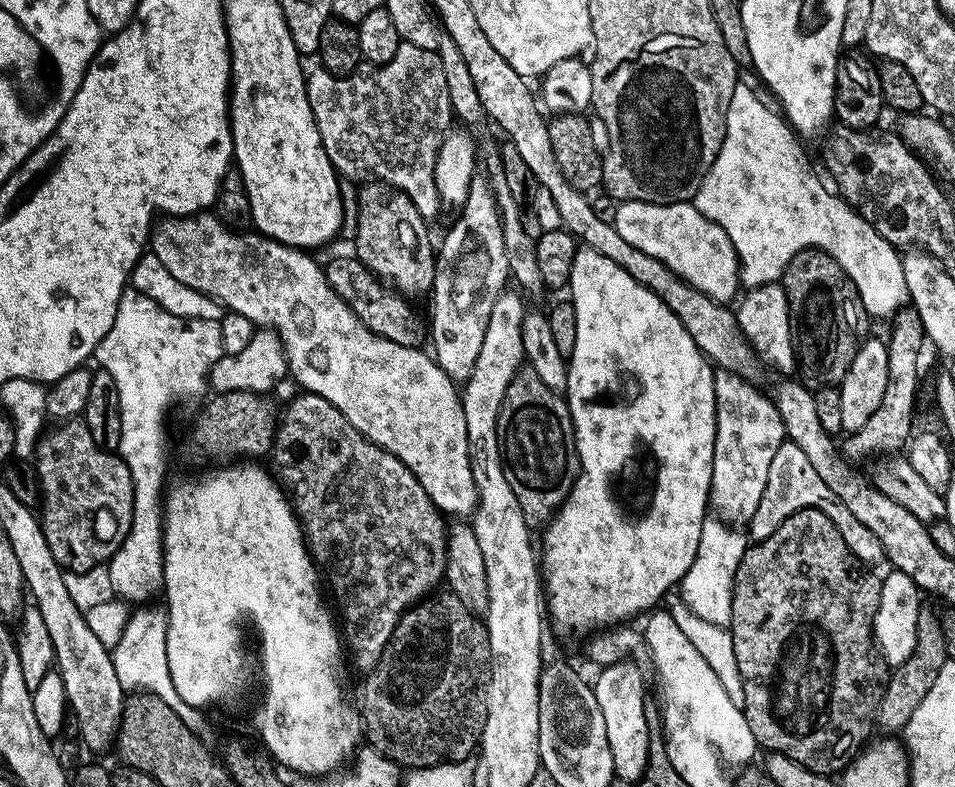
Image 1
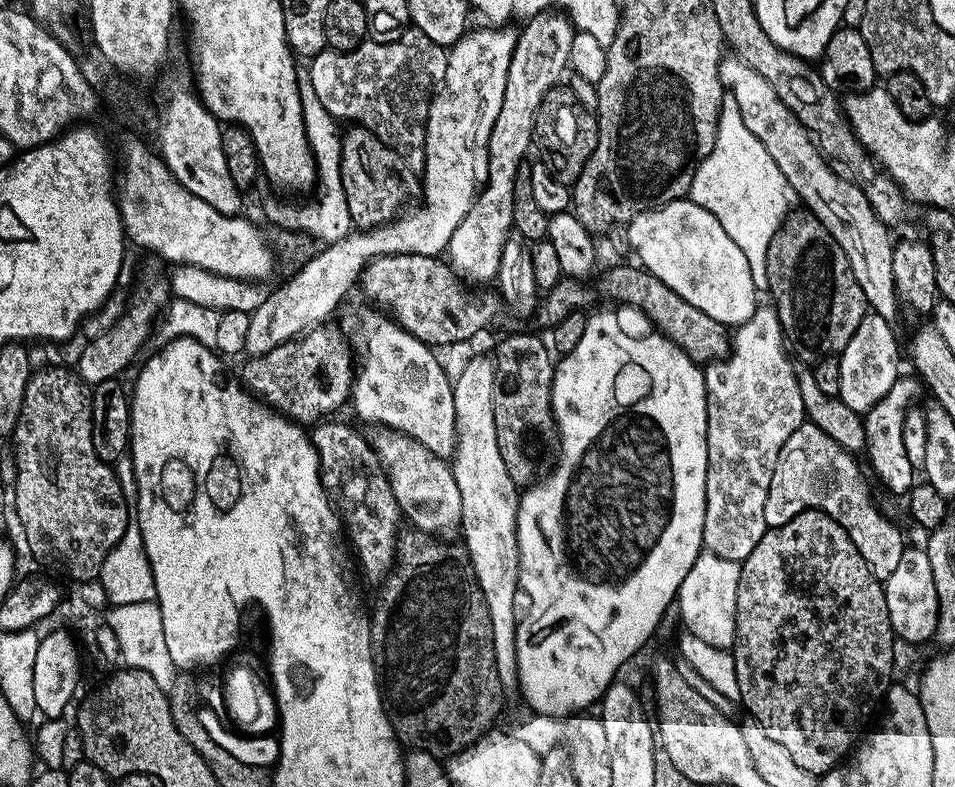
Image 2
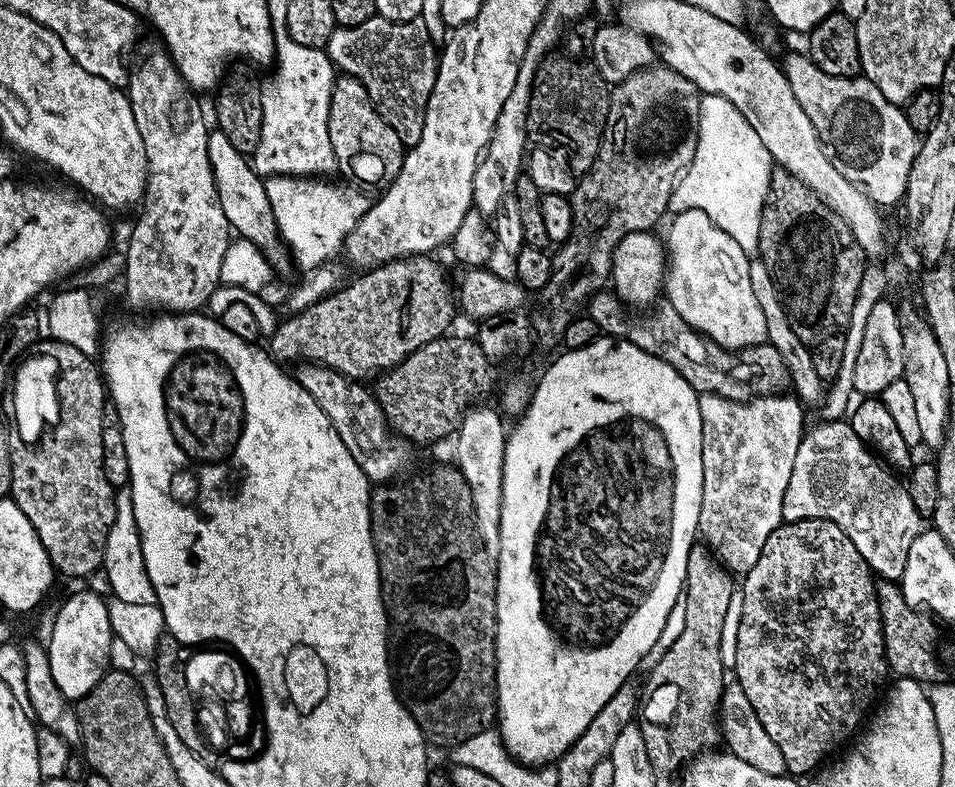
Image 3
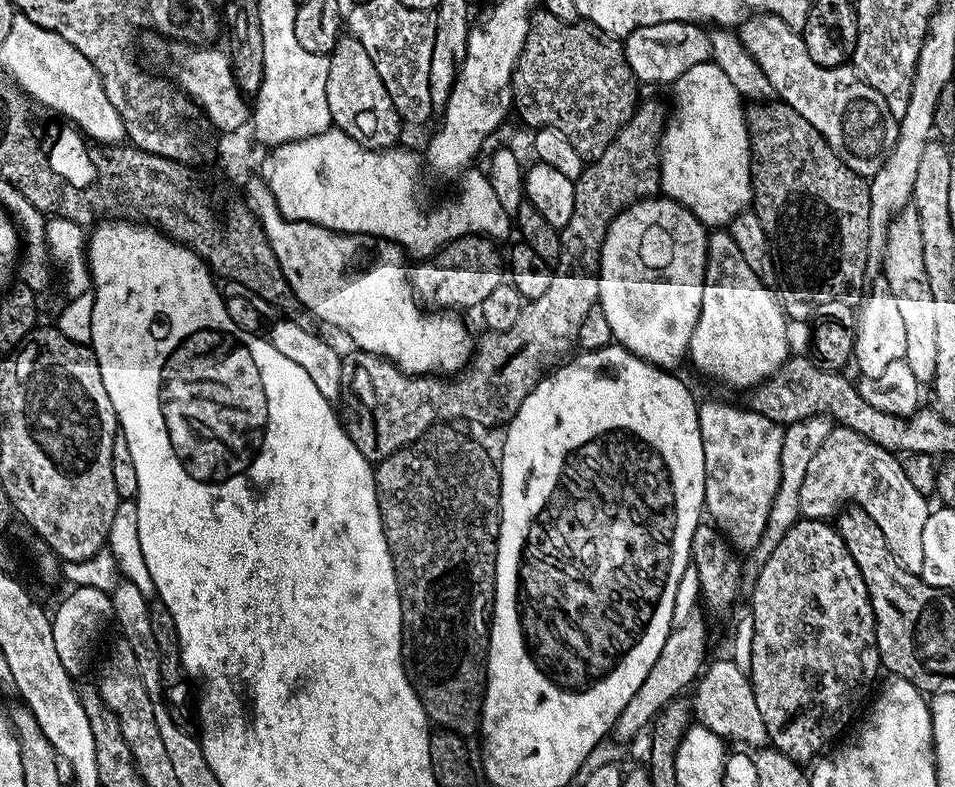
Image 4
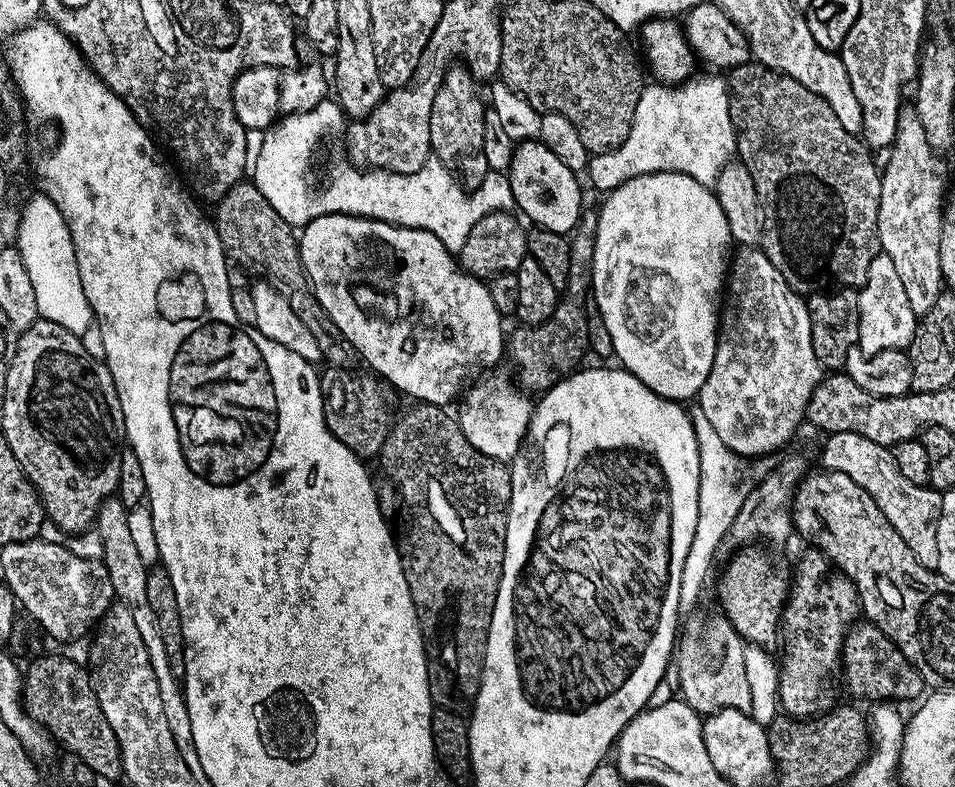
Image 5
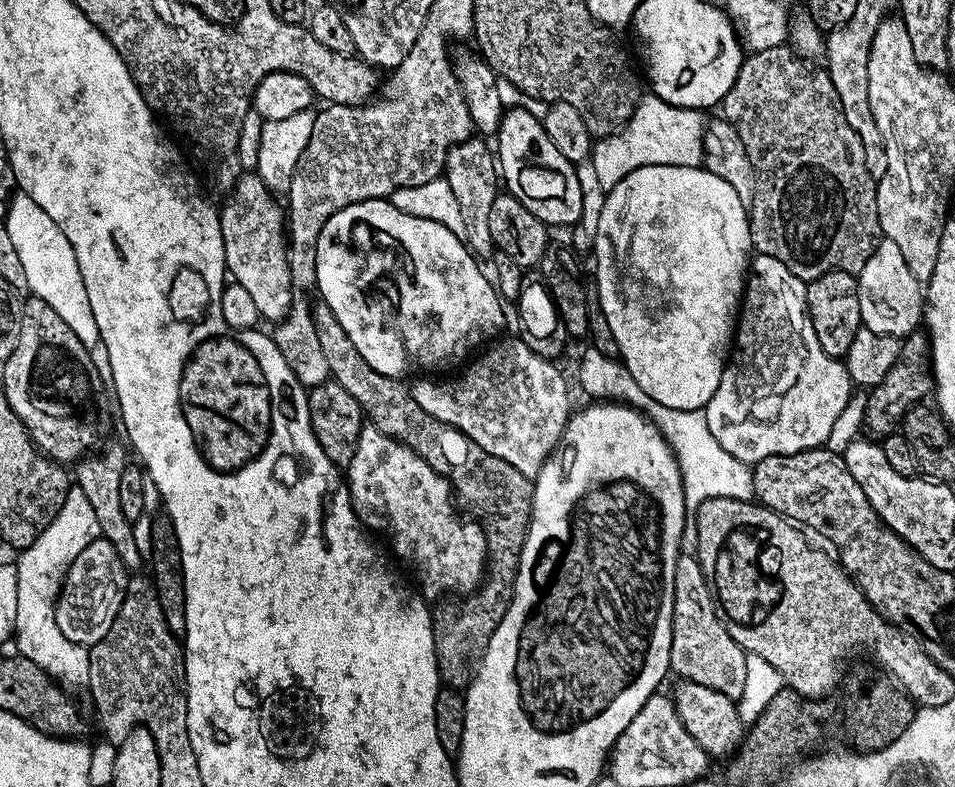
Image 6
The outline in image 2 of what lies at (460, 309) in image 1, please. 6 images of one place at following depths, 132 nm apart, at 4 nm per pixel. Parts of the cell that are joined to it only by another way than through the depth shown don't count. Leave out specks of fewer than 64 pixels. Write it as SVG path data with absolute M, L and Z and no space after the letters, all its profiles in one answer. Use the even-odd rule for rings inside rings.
M556 10L542 12L531 17L523 29L519 29L514 54L510 58L510 70L506 78L506 94L502 94L502 110L494 118L494 130L486 149L488 177L483 177L482 187L477 191L466 218L458 222L458 230L450 238L446 249L446 259L456 271L461 281L473 280L473 285L484 286L495 281L498 262L502 262L502 246L508 241L512 227L514 210L514 178L518 166L525 163L528 147L534 144L536 112L544 100L544 95L561 83L560 75L569 67L570 46L576 32L567 15Z

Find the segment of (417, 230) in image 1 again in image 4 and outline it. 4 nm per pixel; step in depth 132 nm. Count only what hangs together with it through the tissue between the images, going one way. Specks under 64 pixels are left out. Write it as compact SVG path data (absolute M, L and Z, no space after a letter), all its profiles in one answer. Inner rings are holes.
M351 34L341 35L334 50L327 55L329 60L329 74L326 81L326 99L332 115L332 124L342 129L354 142L358 142L364 148L374 148L377 150L387 150L397 143L402 129L402 121L382 78L378 78L378 70L374 70L374 61L370 59L370 54L366 54L366 49L362 47L362 42L354 38Z

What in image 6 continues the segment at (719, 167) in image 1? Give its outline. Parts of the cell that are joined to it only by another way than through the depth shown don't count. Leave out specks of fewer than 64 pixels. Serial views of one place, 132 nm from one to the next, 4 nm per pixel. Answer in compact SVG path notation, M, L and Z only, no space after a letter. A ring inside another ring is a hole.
M644 94L625 128L612 136L601 136L592 145L590 163L598 177L598 186L618 186L626 174L651 164L701 167L704 163L704 125L706 116L695 108L679 108L655 94Z

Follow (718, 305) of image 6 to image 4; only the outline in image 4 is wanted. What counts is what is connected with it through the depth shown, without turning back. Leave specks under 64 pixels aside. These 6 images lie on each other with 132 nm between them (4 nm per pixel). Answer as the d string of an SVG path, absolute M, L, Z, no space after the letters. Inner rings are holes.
M663 194L636 201L619 212L614 222L610 222L600 255L598 303L602 310L606 310L613 341L633 352L639 360L650 362L656 368L676 370L689 355L690 340L702 306L709 235L706 225L686 205L679 200L669 200Z

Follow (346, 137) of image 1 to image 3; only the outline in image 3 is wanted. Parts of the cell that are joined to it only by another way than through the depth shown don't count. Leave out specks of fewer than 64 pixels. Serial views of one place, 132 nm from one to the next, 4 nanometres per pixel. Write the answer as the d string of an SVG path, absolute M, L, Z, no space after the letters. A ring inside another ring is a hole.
M371 16L362 26L336 27L326 49L341 73L357 76L366 86L378 114L394 126L405 149L413 148L422 138L426 106L434 90L438 67L438 48L422 20L395 24L381 16Z

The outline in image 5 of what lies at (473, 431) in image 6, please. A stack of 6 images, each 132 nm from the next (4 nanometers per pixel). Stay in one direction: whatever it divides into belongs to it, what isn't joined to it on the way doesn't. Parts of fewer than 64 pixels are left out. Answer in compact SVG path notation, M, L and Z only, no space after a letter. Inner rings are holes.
M491 376L473 383L463 393L459 401L460 412L458 411L460 429L475 448L482 450L482 454L495 460L511 462L524 445L524 436L532 421L534 404L531 399L528 401L529 397L515 383L512 385L506 377Z

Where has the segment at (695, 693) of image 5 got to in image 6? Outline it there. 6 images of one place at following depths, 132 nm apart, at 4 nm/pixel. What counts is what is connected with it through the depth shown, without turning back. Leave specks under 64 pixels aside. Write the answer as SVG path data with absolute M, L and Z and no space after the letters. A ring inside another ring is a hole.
M682 554L676 559L674 570L674 610L672 611L672 645L670 646L671 671L677 672L680 680L698 682L698 686L710 686L710 690L718 690L718 694L726 694L734 701L739 700L742 690L746 686L746 653L726 630L720 621L712 594L712 587L706 582L702 574L702 566L695 555Z

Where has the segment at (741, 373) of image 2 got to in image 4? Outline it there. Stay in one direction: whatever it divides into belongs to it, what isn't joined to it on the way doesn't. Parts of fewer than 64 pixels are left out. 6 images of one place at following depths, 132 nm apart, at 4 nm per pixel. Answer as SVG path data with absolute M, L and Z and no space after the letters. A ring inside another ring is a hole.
M716 400L701 403L698 426L704 455L704 512L733 548L748 554L764 536L771 504L779 488L784 428L744 408L719 404Z

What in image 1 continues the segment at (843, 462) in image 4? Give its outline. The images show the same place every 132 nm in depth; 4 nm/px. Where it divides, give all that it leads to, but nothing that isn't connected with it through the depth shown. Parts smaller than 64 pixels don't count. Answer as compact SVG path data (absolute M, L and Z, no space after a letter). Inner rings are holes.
M785 442L778 446L778 454L774 454L774 462L770 462L770 475L766 478L766 490L762 490L762 502L758 502L758 510L754 510L754 518L746 525L746 532L753 541L765 540L786 522L788 516L795 516L805 510L815 510L817 513L826 515L830 522L842 534L842 542L850 546L850 550L859 558L861 564L865 566L876 566L879 560L885 559L882 542L878 542L878 537L871 530L866 530L850 510L846 510L843 502L836 498L834 490L818 478L818 473L814 471L814 466L810 466L810 458L798 450L791 442Z

